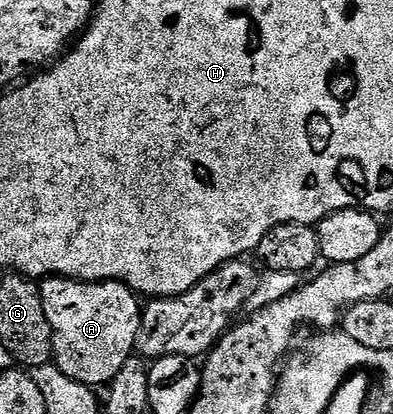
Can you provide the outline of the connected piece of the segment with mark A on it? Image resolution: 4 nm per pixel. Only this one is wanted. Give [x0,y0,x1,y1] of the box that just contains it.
[39,277,141,387]

